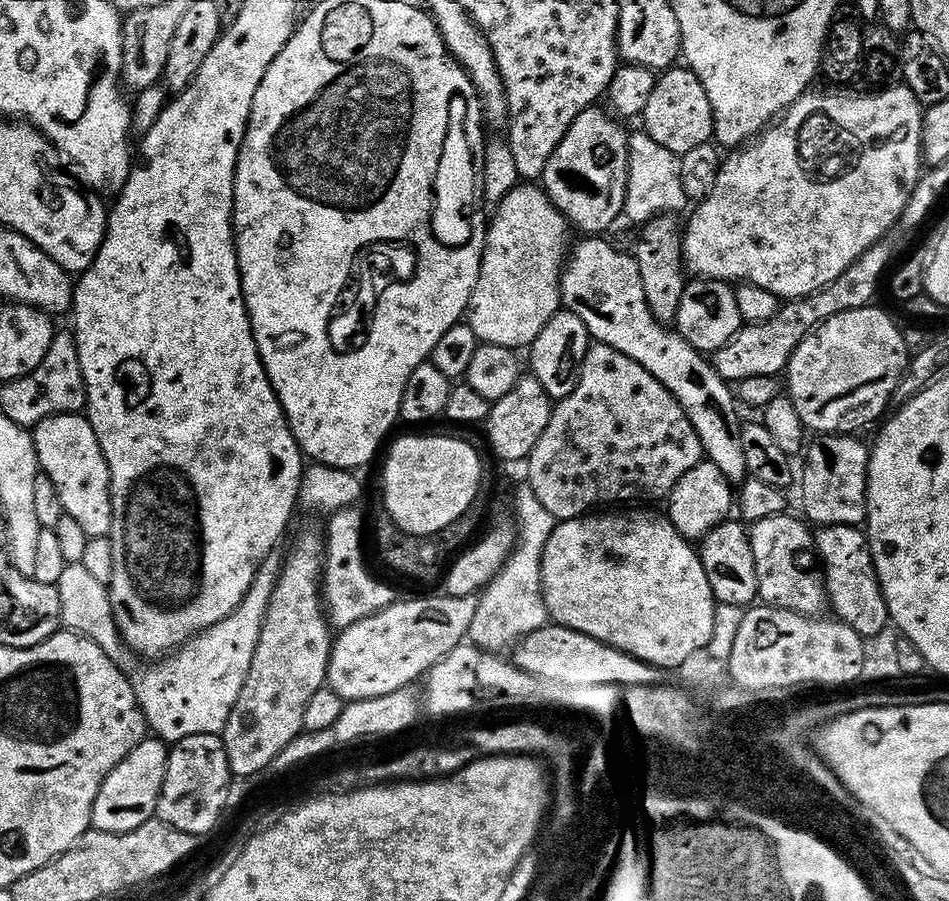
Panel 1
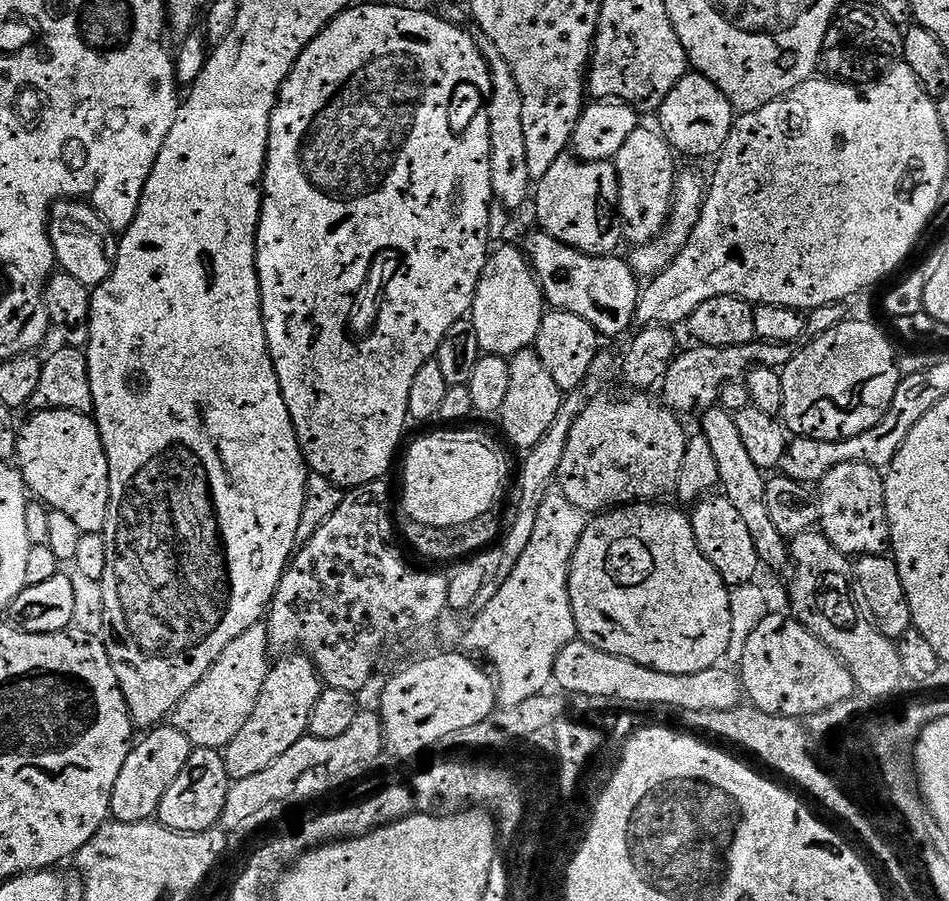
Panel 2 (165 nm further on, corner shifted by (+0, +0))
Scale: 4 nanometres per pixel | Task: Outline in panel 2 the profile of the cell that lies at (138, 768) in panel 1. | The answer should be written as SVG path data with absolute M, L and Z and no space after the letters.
M156 726L149 736L135 741L132 751L126 758L126 766L122 766L122 774L118 774L118 782L114 782L111 815L122 822L152 820L160 811L160 803L170 790L170 782L182 774L182 766L190 758L194 745L188 736L171 726Z

